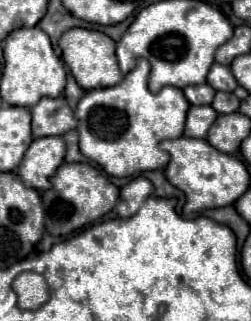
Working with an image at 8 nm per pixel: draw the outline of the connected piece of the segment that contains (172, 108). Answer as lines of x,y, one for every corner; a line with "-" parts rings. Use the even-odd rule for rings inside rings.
142,57
136,59
136,67
118,85
86,91
74,111
82,155
96,161
108,175
128,177
138,171
164,169
170,155
160,149
160,141
176,139
184,131
190,103
184,99
182,89
164,87
152,93
148,89
148,73
150,63

